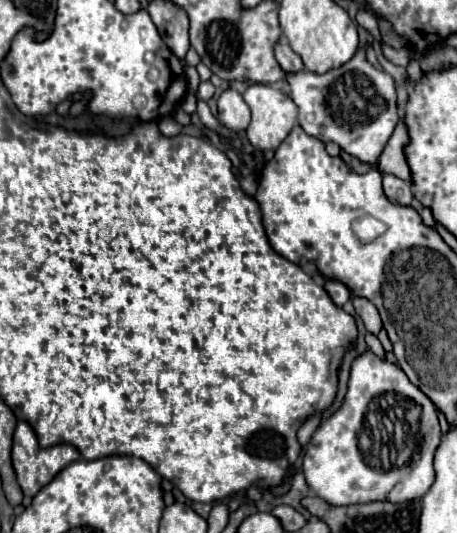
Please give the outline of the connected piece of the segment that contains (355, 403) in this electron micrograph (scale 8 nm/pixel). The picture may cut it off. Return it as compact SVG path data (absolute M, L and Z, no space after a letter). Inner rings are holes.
M366 349L352 361L342 405L314 431L304 453L302 473L312 493L330 505L410 501L422 497L434 483L432 461L440 441L434 403L410 383L394 361Z

